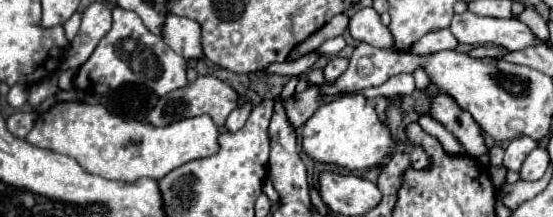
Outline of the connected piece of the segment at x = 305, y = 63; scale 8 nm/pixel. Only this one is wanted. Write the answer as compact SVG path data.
M312 54L312 56L302 56L302 58L298 58L298 60L294 60L294 62L282 62L282 64L278 64L278 62L274 62L274 64L270 64L268 68L264 68L262 72L264 74L282 74L282 76L298 76L298 74L302 74L302 72L306 72L316 60L318 60L320 56L318 54Z

